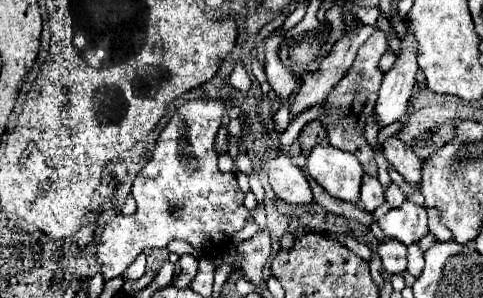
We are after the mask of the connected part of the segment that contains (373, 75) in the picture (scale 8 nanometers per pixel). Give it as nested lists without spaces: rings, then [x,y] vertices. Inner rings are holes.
[[[378,28],[364,42],[364,46],[358,50],[358,56],[356,56],[352,68],[348,70],[348,74],[328,94],[326,102],[330,106],[330,112],[324,114],[324,116],[320,116],[320,120],[322,120],[322,124],[324,124],[326,132],[328,132],[330,144],[336,146],[336,148],[342,148],[342,150],[352,152],[360,160],[360,164],[364,166],[364,172],[366,174],[372,174],[372,176],[378,176],[378,168],[376,168],[374,152],[372,152],[370,144],[364,140],[362,132],[364,132],[364,122],[372,114],[372,108],[374,108],[376,98],[378,98],[378,88],[380,88],[380,82],[382,82],[382,72],[378,68],[378,60],[382,58],[382,54],[386,52],[386,48],[388,48],[386,36]],[[352,116],[354,116],[354,120],[352,120]]]

